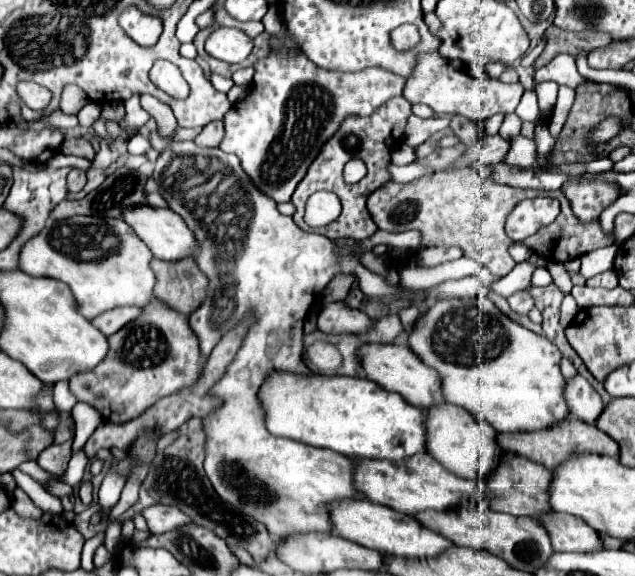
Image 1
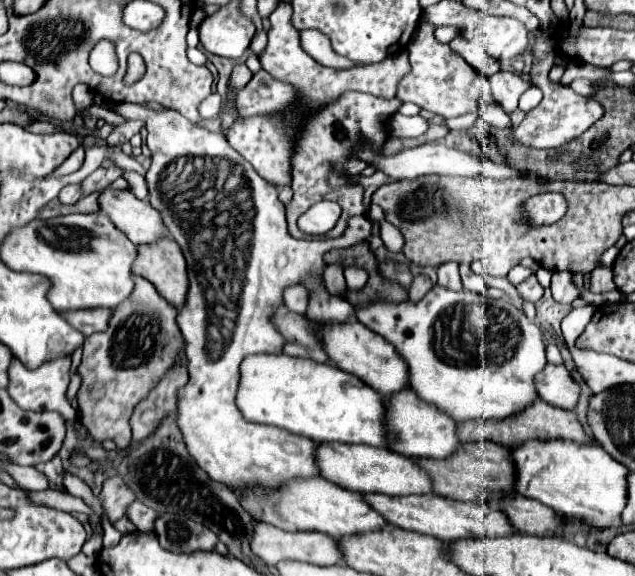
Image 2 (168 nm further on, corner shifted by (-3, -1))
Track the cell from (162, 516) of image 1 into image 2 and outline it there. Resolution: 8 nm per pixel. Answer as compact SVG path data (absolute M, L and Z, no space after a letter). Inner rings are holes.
M133 501L129 507L127 507L127 513L129 521L141 529L141 531L147 531L147 529L153 529L153 519L157 517L157 511L153 511L151 507L145 507L141 501Z

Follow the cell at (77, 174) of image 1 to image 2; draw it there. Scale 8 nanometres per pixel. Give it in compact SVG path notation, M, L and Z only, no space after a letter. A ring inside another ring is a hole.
M67 185L59 193L59 201L63 205L75 205L79 201L79 197L81 197L81 185Z

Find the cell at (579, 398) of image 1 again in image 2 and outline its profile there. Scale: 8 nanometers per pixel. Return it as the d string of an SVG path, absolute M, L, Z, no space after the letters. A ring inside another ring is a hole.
M547 363L545 369L535 375L535 391L549 405L561 409L573 409L579 399L579 385L565 365Z

